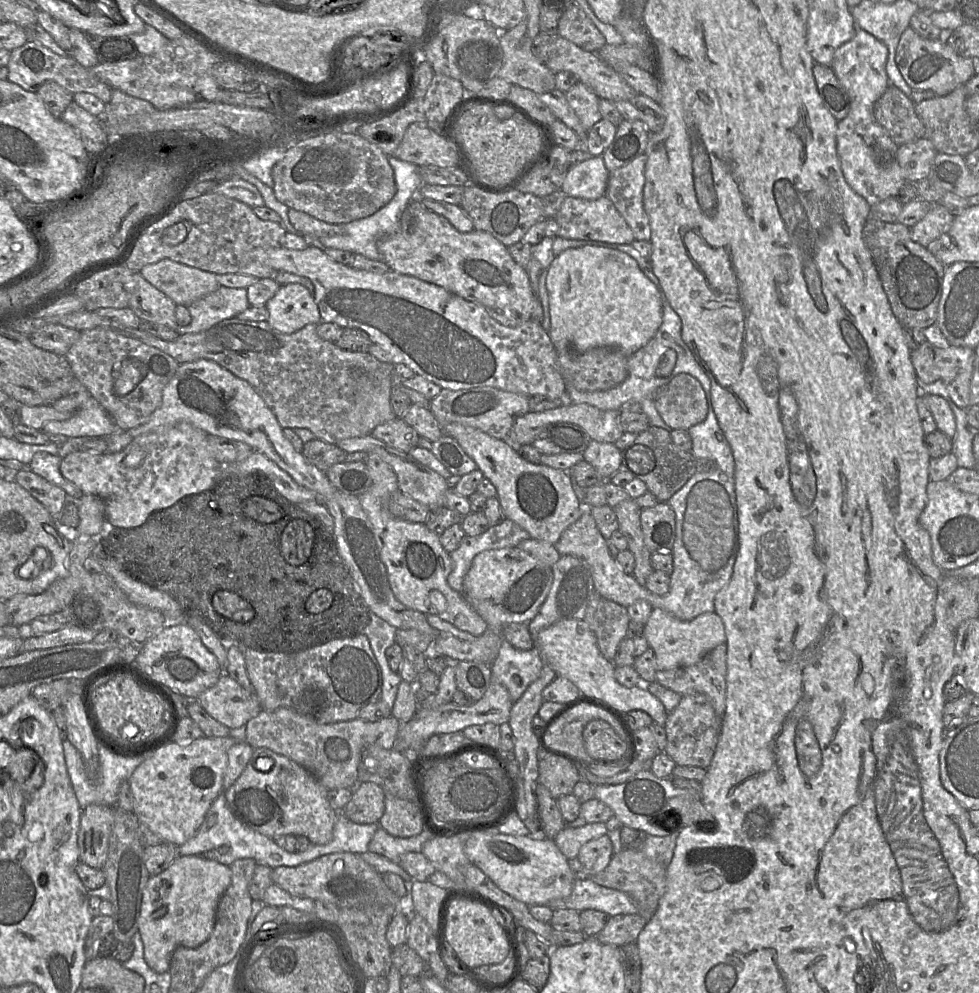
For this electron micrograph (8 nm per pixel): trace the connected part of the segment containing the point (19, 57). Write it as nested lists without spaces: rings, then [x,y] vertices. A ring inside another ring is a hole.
[[[28,41],[23,46],[11,51],[7,68],[8,80],[32,93],[37,93],[44,83],[54,81],[73,94],[92,94],[104,104],[109,103],[112,97],[111,86],[101,81],[90,69],[80,65],[72,56],[58,56],[35,41]]]

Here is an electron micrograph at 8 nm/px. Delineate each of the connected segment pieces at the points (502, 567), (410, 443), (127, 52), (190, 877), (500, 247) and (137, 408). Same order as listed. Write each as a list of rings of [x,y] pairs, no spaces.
[[[508,547],[479,553],[463,581],[462,594],[488,628],[501,630],[511,623],[529,623],[545,601],[552,582],[552,567],[520,548]]]
[[[398,417],[377,426],[370,435],[388,446],[406,453],[418,445],[420,438],[414,428]]]
[[[85,33],[85,37],[95,50],[99,63],[121,62],[140,55],[128,36],[99,36]]]
[[[200,855],[179,856],[166,870],[150,877],[141,902],[139,933],[144,945],[144,958],[151,969],[158,974],[169,971],[176,948],[197,948],[209,939],[214,930],[219,901],[230,886],[231,878],[230,866]]]
[[[410,201],[398,230],[378,240],[377,248],[390,271],[440,286],[467,301],[481,304],[489,315],[507,327],[529,321],[535,309],[535,294],[528,273],[511,257],[508,247],[491,234],[457,231],[447,219],[428,210],[422,202]]]
[[[110,329],[80,332],[79,339],[65,355],[77,380],[106,410],[118,429],[130,430],[147,422],[161,406],[163,390],[180,364],[164,351]]]

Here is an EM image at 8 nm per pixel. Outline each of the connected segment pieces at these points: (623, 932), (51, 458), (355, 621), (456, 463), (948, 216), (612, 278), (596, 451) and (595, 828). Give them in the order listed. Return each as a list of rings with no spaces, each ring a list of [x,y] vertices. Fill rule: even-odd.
[[[638,913],[610,916],[605,927],[595,937],[602,944],[623,946],[636,942],[647,922]]]
[[[38,452],[34,455],[26,468],[50,483],[59,486],[70,497],[80,499],[83,495],[82,491],[61,474],[61,462],[62,458],[60,456],[55,456],[46,452]]]
[[[252,472],[247,475],[223,474],[207,490],[187,495],[167,508],[152,511],[140,526],[117,528],[108,525],[102,534],[104,534],[102,546],[105,556],[118,562],[120,568],[122,565],[128,566],[138,575],[138,581],[166,591],[179,602],[188,616],[200,617],[209,625],[211,631],[226,640],[227,644],[237,643],[243,648],[253,648],[264,652],[295,653],[324,645],[333,640],[352,638],[363,634],[370,622],[370,609],[361,597],[348,566],[338,552],[333,533],[326,531],[318,519],[282,496],[271,480],[262,472]]]
[[[448,435],[433,442],[430,451],[451,475],[462,477],[477,469],[475,461],[466,454],[458,441]]]
[[[941,203],[931,204],[925,217],[910,227],[911,239],[925,248],[933,240],[947,232],[955,217]]]
[[[583,246],[555,256],[547,269],[550,339],[556,350],[584,353],[597,347],[632,355],[656,334],[663,319],[656,286],[629,255],[613,249]]]
[[[591,440],[583,453],[584,460],[592,465],[602,480],[621,469],[621,450],[613,443]]]
[[[602,822],[587,823],[577,828],[569,827],[566,824],[553,841],[567,859],[572,859],[578,856],[585,843],[606,834],[607,827]]]

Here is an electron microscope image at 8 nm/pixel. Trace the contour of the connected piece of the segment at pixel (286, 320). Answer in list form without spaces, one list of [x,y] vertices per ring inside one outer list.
[[[301,284],[280,286],[265,307],[269,312],[267,322],[283,334],[293,334],[308,324],[321,322],[313,293]]]

